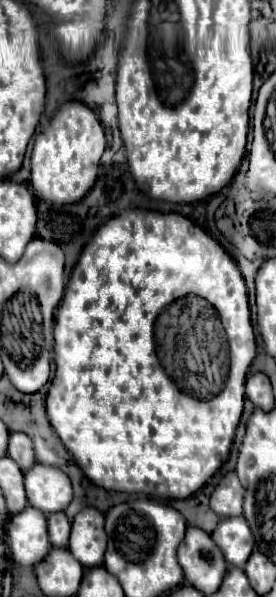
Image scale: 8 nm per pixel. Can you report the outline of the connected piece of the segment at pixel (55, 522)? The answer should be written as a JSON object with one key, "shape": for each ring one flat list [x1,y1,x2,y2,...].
{"shape":[[65,513,47,515,47,523,49,523,51,545,53,547,67,547,67,537,69,537,69,531,71,531,71,523,65,517]]}

